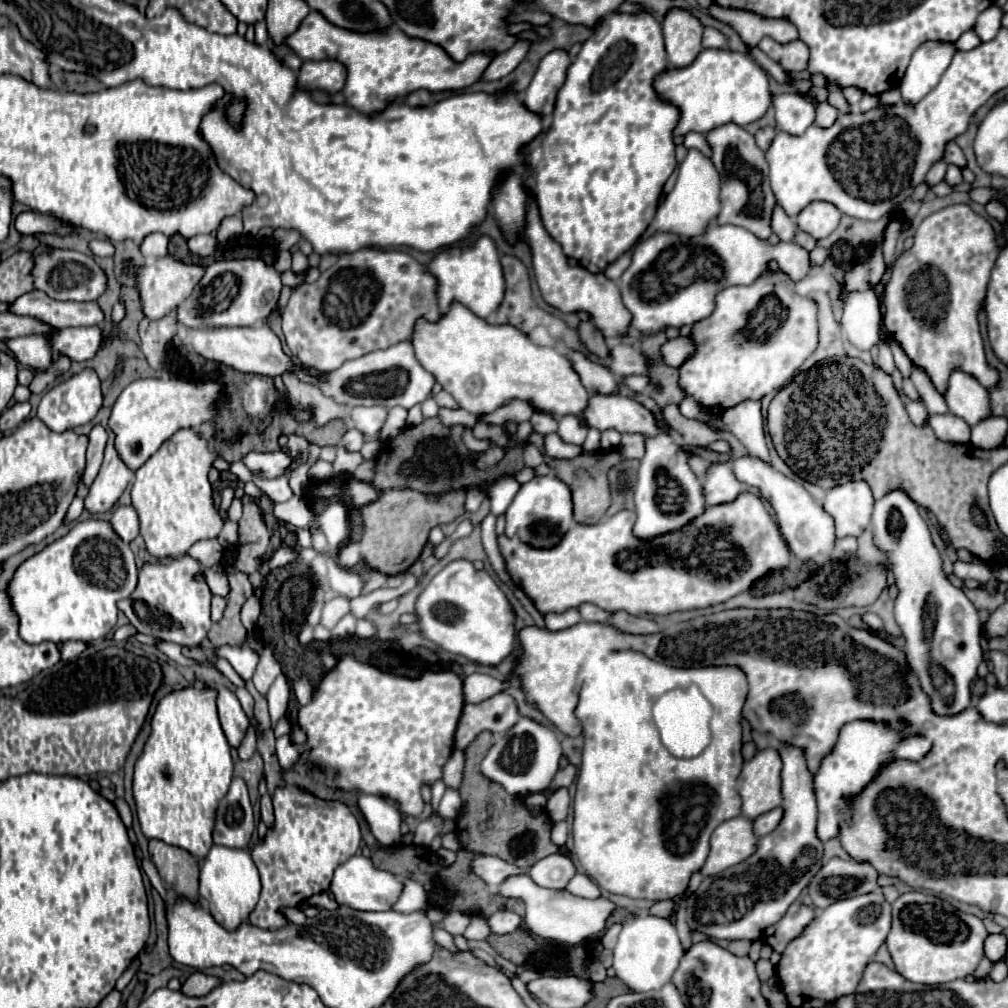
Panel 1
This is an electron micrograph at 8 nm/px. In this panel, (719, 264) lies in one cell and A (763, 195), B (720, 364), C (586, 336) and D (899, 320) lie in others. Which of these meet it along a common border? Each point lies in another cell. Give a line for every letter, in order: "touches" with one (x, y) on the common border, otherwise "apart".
A: touches (742, 227)
B: touches (745, 284)
C: apart
D: apart

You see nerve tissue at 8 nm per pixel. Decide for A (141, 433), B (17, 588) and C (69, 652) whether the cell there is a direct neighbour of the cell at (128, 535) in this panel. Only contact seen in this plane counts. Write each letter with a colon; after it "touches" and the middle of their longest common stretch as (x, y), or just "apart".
A: apart
B: touches (117, 533)
C: apart

